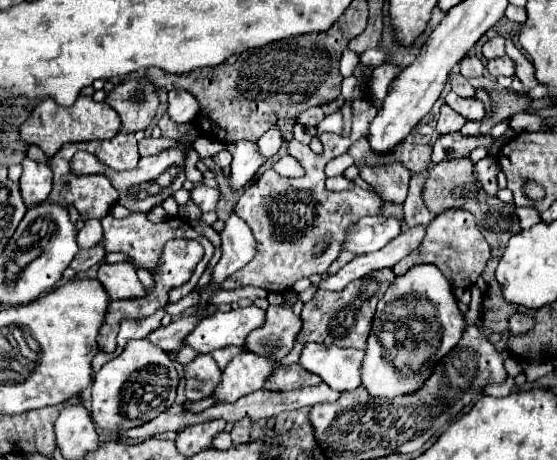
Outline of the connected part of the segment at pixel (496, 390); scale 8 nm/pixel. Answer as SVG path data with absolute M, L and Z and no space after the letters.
M508 376L507 380L503 384L490 384L486 386L482 391L482 395L505 397L511 393L511 390L515 385L514 378Z

